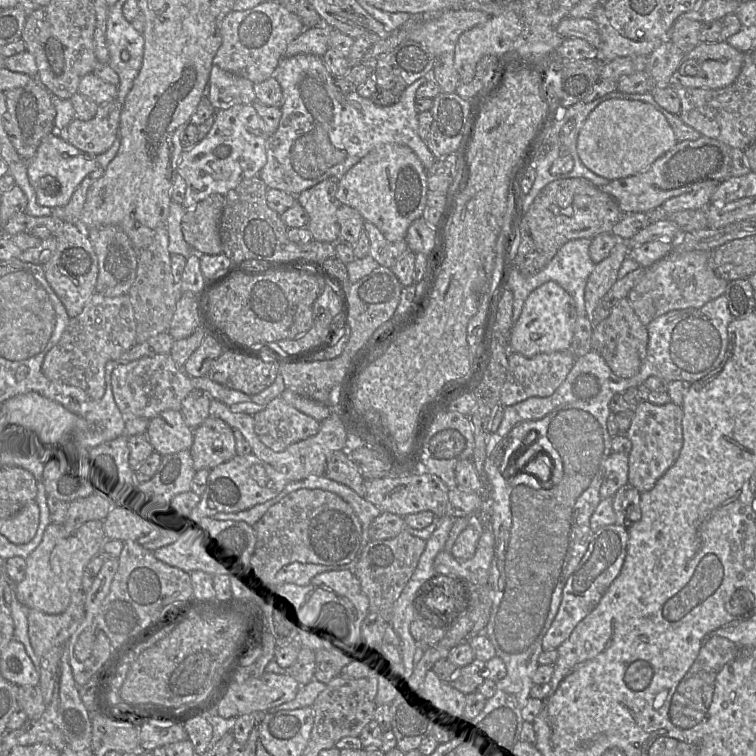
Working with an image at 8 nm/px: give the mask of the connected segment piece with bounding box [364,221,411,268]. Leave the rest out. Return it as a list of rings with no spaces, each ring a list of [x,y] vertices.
[[[365,221],[364,229],[370,241],[369,255],[380,266],[391,268],[407,251],[411,251],[405,239],[390,242],[371,222]]]

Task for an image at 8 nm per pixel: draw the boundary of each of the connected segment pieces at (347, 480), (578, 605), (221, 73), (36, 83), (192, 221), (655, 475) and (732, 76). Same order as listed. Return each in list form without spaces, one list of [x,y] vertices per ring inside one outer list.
[[[335,451],[329,456],[325,476],[346,485],[360,497],[365,498],[364,478],[357,465],[349,458],[347,451]]]
[[[616,523],[593,531],[586,553],[568,577],[563,588],[561,604],[542,641],[543,651],[557,649],[569,638],[576,625],[597,606],[621,570],[627,541],[628,529]]]
[[[212,66],[209,77],[209,100],[216,110],[228,109],[238,104],[253,104],[256,95],[254,83],[242,76]]]
[[[33,79],[24,87],[6,91],[5,98],[7,110],[4,114],[4,128],[17,153],[29,161],[35,156],[43,139],[55,127],[56,110],[52,103],[52,94],[38,79]]]
[[[211,194],[198,202],[193,208],[187,208],[182,218],[181,229],[185,241],[200,255],[217,255],[222,253],[219,233],[220,219],[225,206],[225,195]]]
[[[641,401],[634,408],[634,417],[625,433],[632,443],[628,483],[640,493],[651,490],[676,461],[683,443],[682,417],[682,407],[672,401],[663,405]]]
[[[727,41],[700,42],[685,55],[674,78],[689,88],[723,88],[736,80],[745,56]]]

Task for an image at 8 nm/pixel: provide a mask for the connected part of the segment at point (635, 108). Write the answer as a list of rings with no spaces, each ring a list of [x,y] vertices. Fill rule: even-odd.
[[[609,99],[590,112],[577,137],[581,162],[608,180],[646,170],[677,143],[665,116],[653,105],[639,100]]]

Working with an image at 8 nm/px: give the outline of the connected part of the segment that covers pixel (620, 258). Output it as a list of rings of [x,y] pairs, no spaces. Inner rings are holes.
[[[619,240],[612,248],[609,255],[595,265],[590,274],[585,288],[585,308],[587,316],[593,322],[593,312],[598,302],[609,291],[618,279],[618,271],[629,253],[626,241]]]

